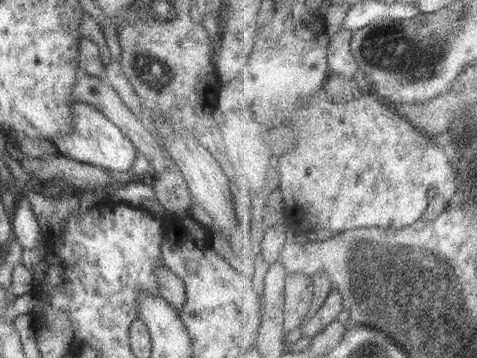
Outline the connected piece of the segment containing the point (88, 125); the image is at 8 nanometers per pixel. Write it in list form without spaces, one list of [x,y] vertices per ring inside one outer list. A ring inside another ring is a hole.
[[[78,102],[73,105],[73,127],[71,132],[59,136],[54,140],[54,145],[58,148],[58,154],[72,158],[84,164],[92,166],[102,166],[109,170],[118,172],[129,172],[132,163],[138,156],[138,150],[133,142],[114,124],[100,109],[93,104]]]

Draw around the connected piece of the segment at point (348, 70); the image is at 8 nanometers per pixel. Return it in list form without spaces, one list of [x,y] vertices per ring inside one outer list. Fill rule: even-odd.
[[[343,27],[332,37],[329,63],[332,75],[340,75],[353,80],[360,72],[359,60],[353,53],[354,30]]]

